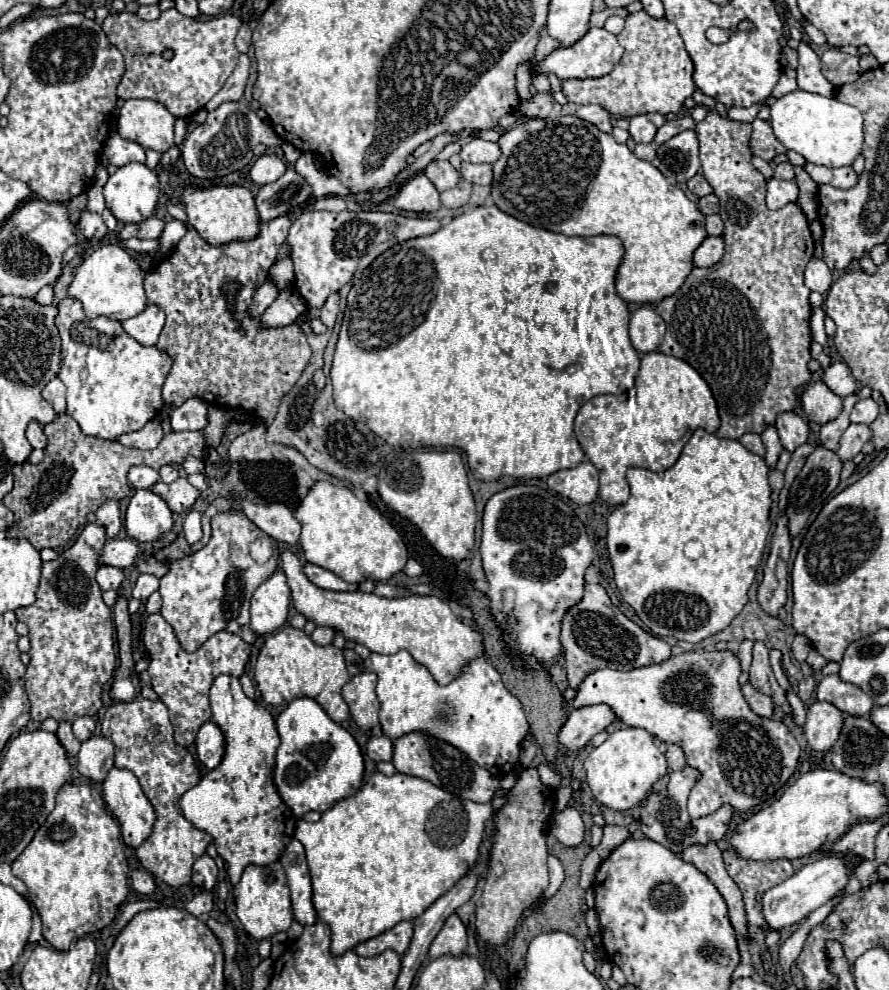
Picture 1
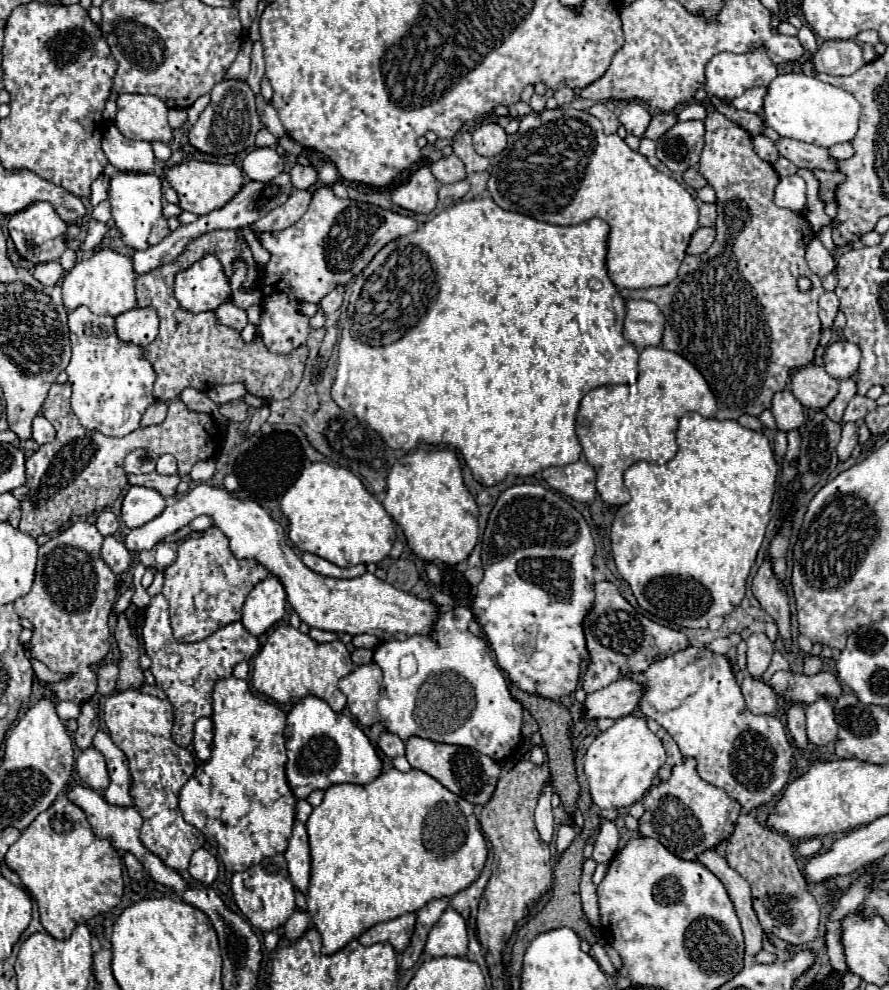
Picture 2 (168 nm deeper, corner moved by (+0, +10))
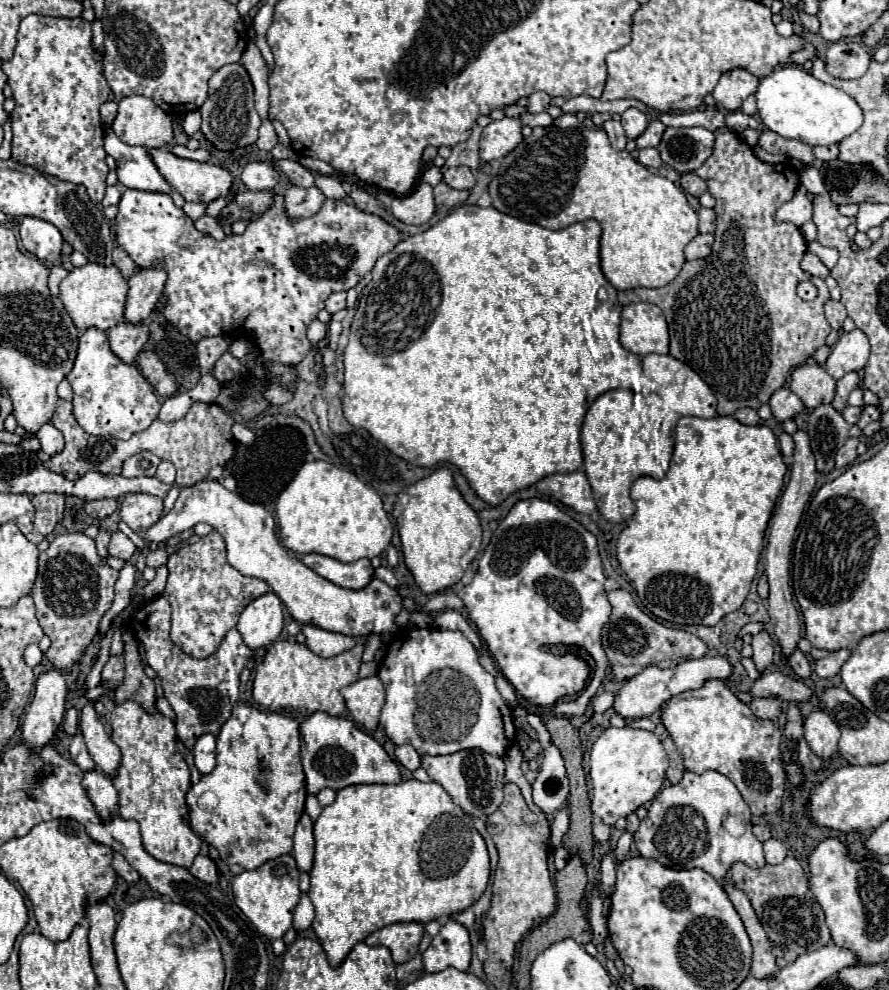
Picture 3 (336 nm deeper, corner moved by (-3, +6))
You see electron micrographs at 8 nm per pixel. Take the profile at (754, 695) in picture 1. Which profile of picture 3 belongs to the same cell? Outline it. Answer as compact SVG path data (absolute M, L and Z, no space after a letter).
M752 697L750 701L750 709L752 713L758 717L758 719L776 719L782 711L782 701L780 699L774 699L774 697Z

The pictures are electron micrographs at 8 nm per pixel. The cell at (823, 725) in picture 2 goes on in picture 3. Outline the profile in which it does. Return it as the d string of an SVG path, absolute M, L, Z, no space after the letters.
M818 709L818 711L812 711L804 721L804 737L806 737L808 745L810 745L810 749L818 757L830 759L830 755L836 753L836 749L838 749L840 729L828 717L826 711Z

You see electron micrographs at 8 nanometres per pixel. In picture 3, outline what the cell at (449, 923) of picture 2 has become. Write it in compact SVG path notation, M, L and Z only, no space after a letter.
M450 919L432 939L430 947L422 955L422 961L428 973L436 973L446 967L456 967L460 971L466 971L470 965L468 929L462 923Z

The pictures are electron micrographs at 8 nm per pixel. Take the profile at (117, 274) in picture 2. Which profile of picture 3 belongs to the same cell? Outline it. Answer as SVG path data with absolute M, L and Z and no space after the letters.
M86 263L84 267L72 269L68 277L60 283L60 299L64 309L72 317L74 325L84 331L88 327L110 329L124 321L124 301L128 297L128 281L116 265L96 265Z

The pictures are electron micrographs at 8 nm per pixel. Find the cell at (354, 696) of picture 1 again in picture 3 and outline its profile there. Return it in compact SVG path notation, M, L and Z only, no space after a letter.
M378 675L358 679L356 683L342 689L346 707L354 721L368 731L378 727L378 717L384 705L384 685Z

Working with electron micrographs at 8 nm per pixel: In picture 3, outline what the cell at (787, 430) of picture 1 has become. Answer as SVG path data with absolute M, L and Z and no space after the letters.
M780 387L772 397L770 397L770 409L772 409L772 415L784 423L786 419L794 419L798 413L804 411L804 405L800 401L798 395L794 395L788 387Z

